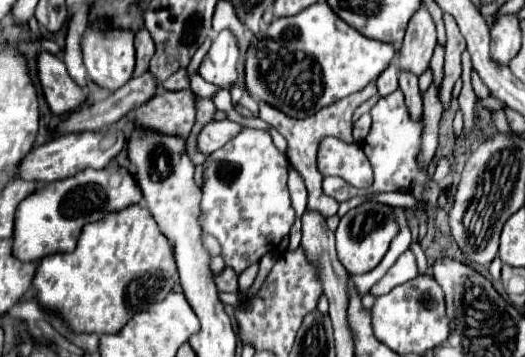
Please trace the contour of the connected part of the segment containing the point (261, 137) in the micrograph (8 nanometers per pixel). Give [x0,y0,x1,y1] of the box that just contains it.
[200,127,296,275]

